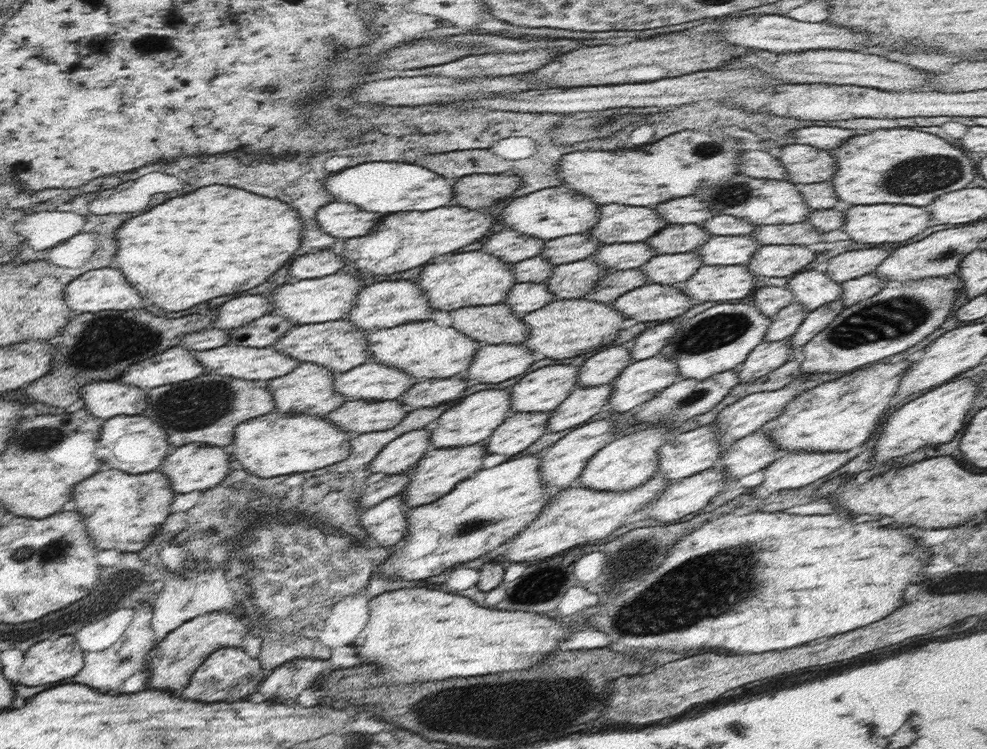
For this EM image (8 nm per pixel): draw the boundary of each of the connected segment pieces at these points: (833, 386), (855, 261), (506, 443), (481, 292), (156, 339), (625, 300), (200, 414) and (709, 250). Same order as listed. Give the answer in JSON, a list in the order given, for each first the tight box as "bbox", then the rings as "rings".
[{"bbox":[764,361,913,453],"rings":[[[912,361],[893,363],[875,364],[869,368],[856,369],[855,371],[846,373],[836,380],[826,382],[804,391],[800,396],[794,397],[782,411],[780,417],[771,420],[764,426],[767,435],[772,439],[772,444],[778,450],[784,453],[794,451],[806,452],[844,452],[848,450],[857,450],[864,446],[867,440],[878,432],[878,428],[882,421],[880,418],[884,416],[886,409],[891,407],[897,393],[898,385],[902,381],[905,372],[913,364]]]},{"bbox":[823,246,894,284],"rings":[[[894,246],[869,247],[846,251],[830,258],[823,269],[834,282],[842,284],[852,278],[874,272],[882,261],[891,254]]]},{"bbox":[484,412,549,457],"rings":[[[518,412],[504,420],[484,444],[488,454],[514,457],[530,447],[546,431],[549,414]]]},{"bbox":[418,249,518,312],"rings":[[[482,249],[454,254],[443,262],[432,263],[420,272],[418,280],[432,308],[448,312],[457,308],[502,303],[516,283],[518,282],[513,273],[513,263]]]},{"bbox":[24,310,216,409],"rings":[[[130,310],[130,312],[112,312],[98,311],[96,314],[80,313],[72,320],[69,320],[49,341],[54,347],[53,361],[48,372],[41,376],[39,380],[30,384],[24,392],[26,399],[44,402],[51,407],[60,407],[67,409],[75,400],[80,399],[80,390],[88,384],[97,381],[114,381],[120,378],[121,374],[131,364],[136,364],[152,358],[152,355],[160,354],[181,341],[184,335],[189,332],[198,332],[206,327],[213,326],[216,318],[216,310],[211,312],[204,311],[202,314],[190,314],[190,316],[182,316],[182,318],[160,318],[160,316],[152,316],[146,310]]]},{"bbox":[612,284,694,322],"rings":[[[654,284],[633,288],[612,302],[612,307],[638,322],[664,321],[676,318],[694,304],[680,284]]]},{"bbox":[142,372,275,448],"rings":[[[204,372],[193,380],[166,384],[148,391],[148,408],[144,408],[142,414],[166,430],[168,442],[174,448],[190,442],[226,447],[234,442],[233,432],[240,423],[275,410],[273,398],[266,383]]]},{"bbox":[696,235,759,265],"rings":[[[750,235],[744,236],[712,236],[696,253],[700,255],[703,265],[744,265],[758,250],[759,244]]]}]

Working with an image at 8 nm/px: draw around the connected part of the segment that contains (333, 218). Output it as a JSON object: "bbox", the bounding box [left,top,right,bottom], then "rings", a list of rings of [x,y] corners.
{"bbox":[316,201,383,242],"rings":[[[332,201],[319,208],[316,220],[322,232],[341,242],[368,234],[383,219],[382,216],[378,212],[362,210],[352,203]]]}

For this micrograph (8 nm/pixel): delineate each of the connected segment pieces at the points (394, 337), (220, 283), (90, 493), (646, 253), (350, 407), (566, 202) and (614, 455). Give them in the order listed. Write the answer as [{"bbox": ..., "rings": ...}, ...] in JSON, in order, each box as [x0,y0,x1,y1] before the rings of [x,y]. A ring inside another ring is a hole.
[{"bbox":[365,319,482,383],"rings":[[[431,319],[370,330],[366,332],[365,340],[372,358],[380,364],[403,370],[412,377],[412,383],[420,383],[427,379],[448,379],[459,373],[464,374],[476,351],[482,346],[480,342],[453,326],[442,327]]]},{"bbox":[116,186,302,312],"rings":[[[204,186],[204,188],[188,194],[186,198],[184,196],[178,196],[178,198],[172,198],[172,200],[166,200],[164,204],[154,206],[152,210],[140,214],[140,216],[134,216],[130,220],[126,220],[120,226],[118,236],[116,236],[116,242],[118,242],[116,258],[118,258],[118,268],[124,272],[124,276],[128,278],[128,282],[138,290],[138,294],[142,298],[152,300],[152,304],[160,306],[166,312],[178,312],[178,310],[192,308],[192,306],[196,306],[200,302],[206,302],[210,298],[218,298],[218,296],[224,296],[224,294],[238,294],[238,292],[250,290],[250,288],[266,282],[298,250],[298,246],[300,246],[300,234],[302,234],[302,222],[300,222],[298,214],[288,204],[284,204],[280,200],[256,196],[256,194],[246,192],[246,190],[240,190],[240,188],[230,188],[230,186]]]},{"bbox":[74,468,175,552],"rings":[[[104,468],[104,472],[96,472],[89,476],[88,480],[76,484],[74,488],[74,502],[76,511],[84,517],[84,526],[95,548],[99,551],[107,551],[109,548],[117,548],[122,552],[140,552],[154,538],[156,531],[164,524],[171,514],[172,501],[175,492],[168,478],[162,474],[163,468],[144,474],[128,474],[115,468]]]},{"bbox":[592,243,655,270],"rings":[[[614,243],[602,244],[592,254],[594,260],[603,268],[628,270],[646,264],[655,254],[653,248],[647,243]]]},{"bbox":[325,400,406,434],"rings":[[[345,400],[340,408],[325,417],[346,432],[364,434],[385,431],[406,416],[402,400]]]},{"bbox":[500,183,600,241],"rings":[[[562,183],[562,186],[544,188],[544,190],[534,192],[534,194],[514,198],[504,208],[500,218],[502,218],[503,224],[514,228],[520,234],[535,236],[547,241],[560,236],[589,231],[599,219],[599,206],[600,204],[592,202],[589,196],[582,196]]]},{"bbox":[576,425,677,491],"rings":[[[652,425],[645,430],[615,438],[590,458],[576,485],[602,491],[627,491],[643,485],[659,470],[658,449],[668,438],[674,437],[677,430],[676,426]]]}]

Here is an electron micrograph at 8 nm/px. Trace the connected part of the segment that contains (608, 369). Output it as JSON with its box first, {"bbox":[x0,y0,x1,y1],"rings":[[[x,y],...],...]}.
{"bbox":[576,344,634,388],"rings":[[[627,344],[615,345],[588,358],[579,367],[576,378],[577,388],[610,385],[617,376],[634,360]]]}

